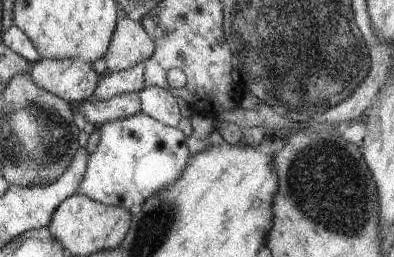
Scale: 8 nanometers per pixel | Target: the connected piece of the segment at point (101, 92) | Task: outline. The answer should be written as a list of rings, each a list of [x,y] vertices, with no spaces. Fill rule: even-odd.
[[[138,64],[129,70],[112,72],[99,80],[93,97],[98,100],[110,100],[116,95],[138,93],[145,88],[144,64]]]

